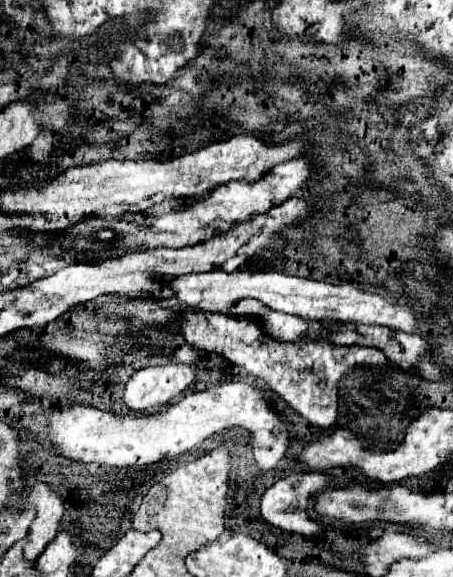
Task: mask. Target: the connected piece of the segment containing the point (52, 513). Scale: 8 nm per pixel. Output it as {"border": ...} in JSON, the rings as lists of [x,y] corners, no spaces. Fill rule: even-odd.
{"border":[[[35,481],[25,503],[35,507],[35,519],[27,531],[29,539],[23,547],[23,555],[25,559],[35,561],[57,535],[57,527],[63,517],[63,499],[53,487]]]}

